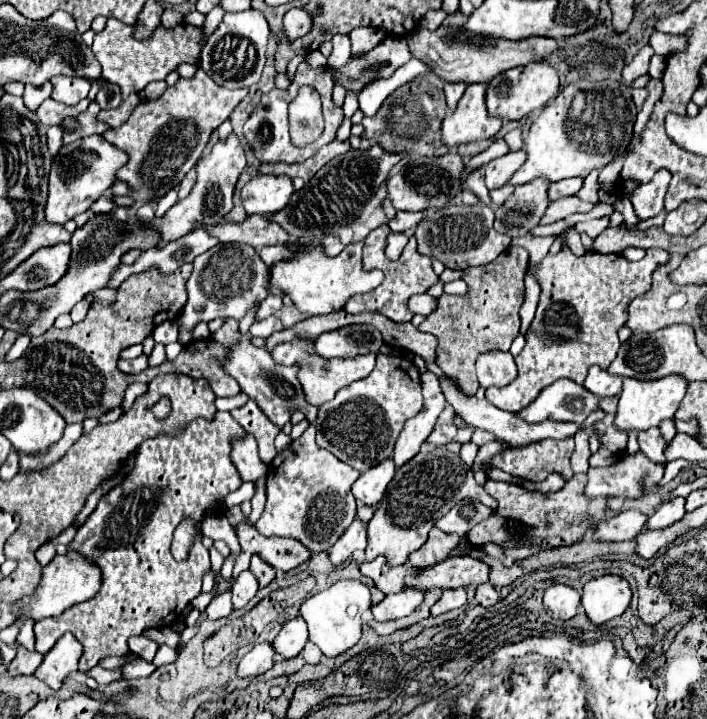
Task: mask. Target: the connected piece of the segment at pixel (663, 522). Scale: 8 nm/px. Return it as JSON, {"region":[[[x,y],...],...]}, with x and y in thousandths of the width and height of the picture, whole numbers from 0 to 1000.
{"region":[[[955,691],[955,694],[946,694],[941,700],[935,700],[926,713],[915,722],[912,733],[915,736],[941,736],[946,733],[949,727],[955,727],[960,719],[966,719],[966,691]]]}

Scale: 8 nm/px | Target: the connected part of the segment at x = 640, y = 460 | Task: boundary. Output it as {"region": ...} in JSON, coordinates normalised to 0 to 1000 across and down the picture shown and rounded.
{"region":[[[907,627],[901,633],[881,633],[864,650],[833,650],[833,672],[827,677],[833,691],[907,691],[904,672],[909,666],[912,686],[921,683],[938,663],[941,650],[921,644]]]}

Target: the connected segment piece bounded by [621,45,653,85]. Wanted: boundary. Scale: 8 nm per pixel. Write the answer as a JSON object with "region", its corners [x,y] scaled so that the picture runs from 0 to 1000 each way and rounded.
{"region":[[[918,63],[909,65],[909,68],[895,79],[895,85],[887,88],[887,90],[881,93],[881,99],[878,99],[878,104],[881,104],[881,115],[884,115],[884,118],[893,118],[893,113],[898,113],[901,107],[915,104],[918,82],[921,82],[921,79],[924,79],[924,68],[921,68]]]}

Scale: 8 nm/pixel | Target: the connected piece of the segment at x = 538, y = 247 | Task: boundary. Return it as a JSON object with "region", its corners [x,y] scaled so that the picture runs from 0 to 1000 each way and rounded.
{"region":[[[743,327],[734,332],[726,332],[726,341],[737,341],[748,349],[748,369],[760,366],[760,360],[768,360],[768,355],[777,352],[777,344],[782,338],[785,330],[754,330],[754,327]]]}

